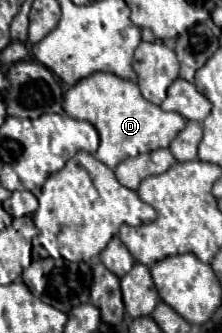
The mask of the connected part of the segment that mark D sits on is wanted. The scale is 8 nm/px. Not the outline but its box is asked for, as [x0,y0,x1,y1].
[63,73,185,169]

